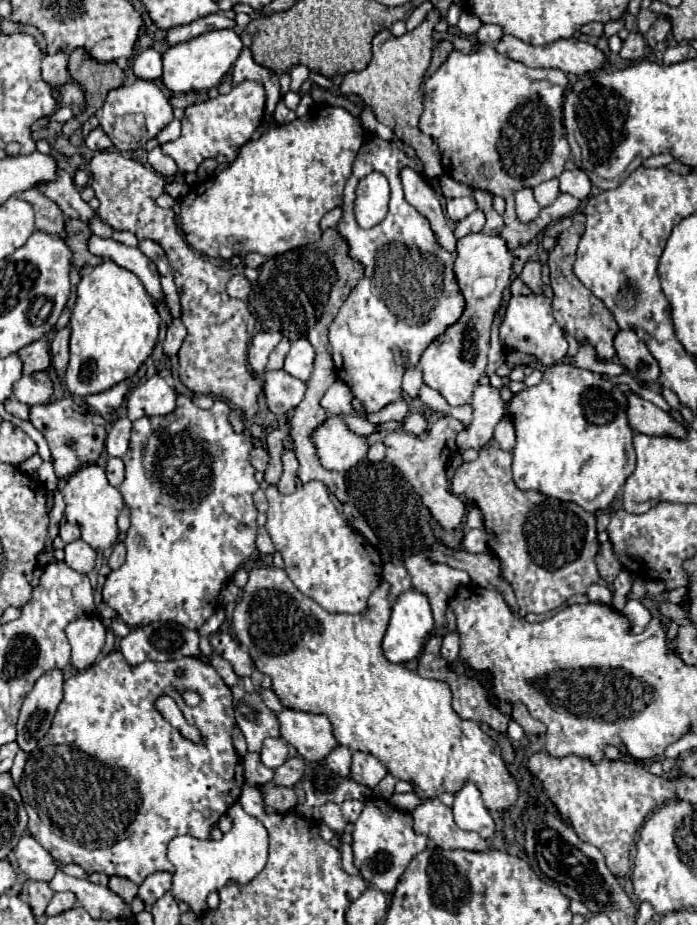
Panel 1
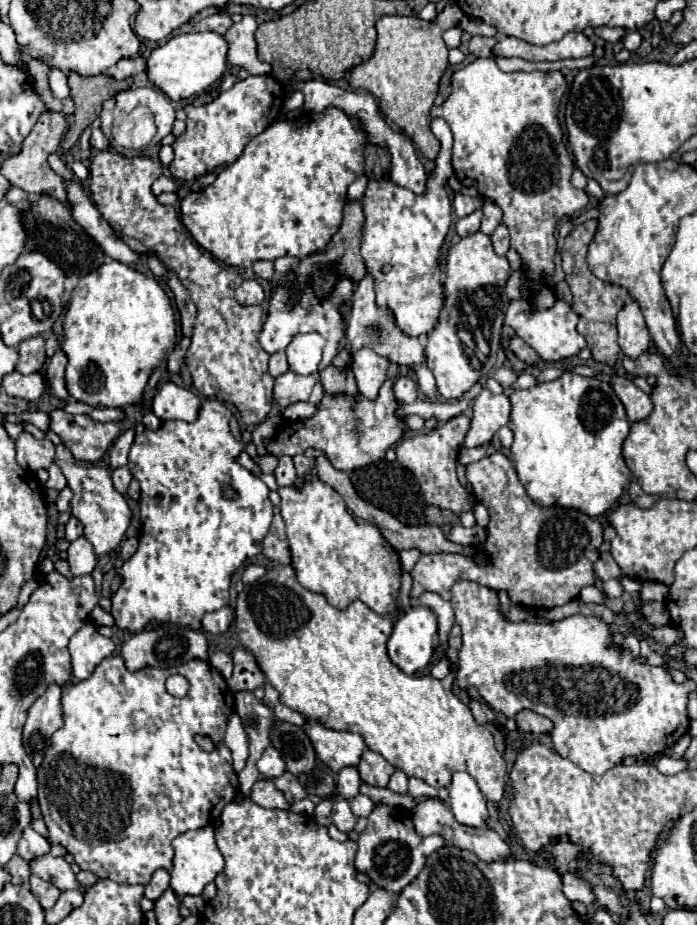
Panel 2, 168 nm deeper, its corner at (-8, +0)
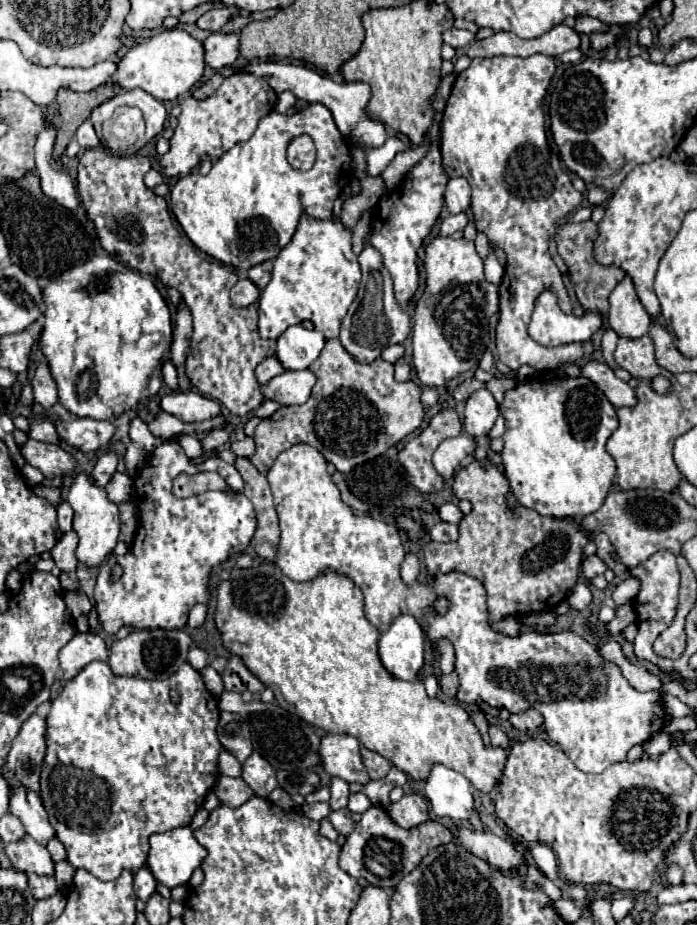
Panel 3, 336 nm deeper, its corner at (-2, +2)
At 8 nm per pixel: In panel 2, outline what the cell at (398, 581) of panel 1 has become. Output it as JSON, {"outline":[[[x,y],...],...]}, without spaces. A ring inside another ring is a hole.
{"outline":[[[492,452],[468,464],[466,478],[476,498],[490,512],[488,538],[482,544],[488,564],[480,568],[474,558],[458,554],[422,554],[412,570],[410,598],[418,598],[422,592],[438,592],[450,600],[454,582],[472,580],[496,592],[508,590],[514,604],[554,608],[576,600],[584,586],[594,584],[594,562],[598,560],[598,546],[602,544],[602,524],[596,518],[572,508],[536,504],[520,484],[514,464],[502,452]]]}

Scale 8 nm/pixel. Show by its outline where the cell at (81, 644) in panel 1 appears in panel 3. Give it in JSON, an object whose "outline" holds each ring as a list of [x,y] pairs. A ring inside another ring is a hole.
{"outline":[[[76,634],[60,650],[60,670],[64,680],[72,680],[86,664],[94,660],[108,660],[108,648],[96,634]]]}

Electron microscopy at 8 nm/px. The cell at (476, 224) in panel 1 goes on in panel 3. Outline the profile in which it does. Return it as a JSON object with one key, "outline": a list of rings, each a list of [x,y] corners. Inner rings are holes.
{"outline":[[[464,212],[460,214],[450,214],[448,218],[442,220],[440,224],[440,234],[442,236],[452,236],[456,230],[464,230],[468,224],[468,216]]]}

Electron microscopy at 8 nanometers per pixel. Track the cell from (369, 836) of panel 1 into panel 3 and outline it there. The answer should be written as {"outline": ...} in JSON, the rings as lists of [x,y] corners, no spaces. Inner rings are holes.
{"outline":[[[372,806],[362,814],[362,820],[356,824],[354,832],[346,838],[346,844],[340,852],[340,868],[352,878],[366,878],[372,886],[394,888],[406,874],[410,874],[420,860],[440,844],[448,844],[452,832],[438,820],[426,820],[410,830],[396,826],[384,808]]]}

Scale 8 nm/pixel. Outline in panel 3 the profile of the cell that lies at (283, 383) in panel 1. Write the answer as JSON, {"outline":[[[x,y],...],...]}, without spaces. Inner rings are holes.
{"outline":[[[310,370],[284,372],[262,386],[264,398],[276,400],[282,406],[304,404],[310,398],[310,390],[316,384],[316,376]]]}

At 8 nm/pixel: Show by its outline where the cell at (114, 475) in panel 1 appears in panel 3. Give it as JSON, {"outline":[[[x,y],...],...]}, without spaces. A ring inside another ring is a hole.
{"outline":[[[116,472],[108,486],[104,486],[106,494],[108,494],[108,500],[120,504],[120,502],[126,502],[126,500],[132,500],[132,490],[134,490],[134,482],[128,474],[120,474]]]}

